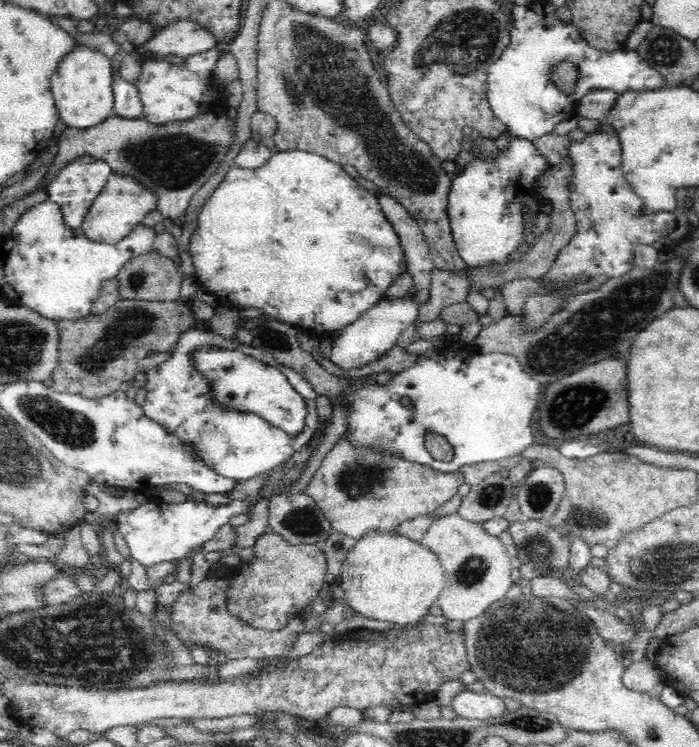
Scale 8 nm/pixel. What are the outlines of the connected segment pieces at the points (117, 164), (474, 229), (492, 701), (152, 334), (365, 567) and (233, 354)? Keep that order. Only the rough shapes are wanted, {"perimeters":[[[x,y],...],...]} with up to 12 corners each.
{"perimeters":[[[226,113],[66,127],[38,187],[82,157],[183,217],[236,138]],[[534,141],[467,160],[447,213],[469,268],[504,264],[550,169]],[[460,691],[452,700],[458,717],[484,720],[507,712],[504,699]],[[121,299],[59,321],[47,384],[90,399],[200,324],[187,301]],[[395,532],[346,556],[344,604],[409,626],[444,588],[437,556]],[[195,345],[213,400],[290,435],[306,401],[287,376],[248,354]]]}

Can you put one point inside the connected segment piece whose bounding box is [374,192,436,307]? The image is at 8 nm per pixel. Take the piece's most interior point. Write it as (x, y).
(416, 252)

